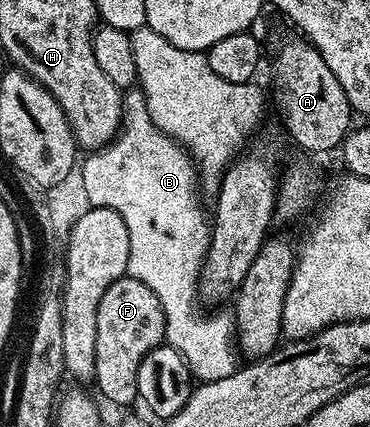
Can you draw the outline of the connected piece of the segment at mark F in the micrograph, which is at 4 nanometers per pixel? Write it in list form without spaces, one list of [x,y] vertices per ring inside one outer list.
[[[124,277],[113,281],[113,285],[109,285],[109,289],[105,289],[105,297],[101,297],[101,305],[97,305],[97,365],[95,366],[94,386],[99,386],[99,391],[111,403],[116,403],[119,407],[127,407],[131,402],[139,399],[138,393],[138,366],[145,360],[146,355],[162,344],[165,339],[165,313],[161,309],[161,301],[157,301],[157,293],[153,293],[153,289],[149,289],[149,285],[145,285],[141,281]]]

